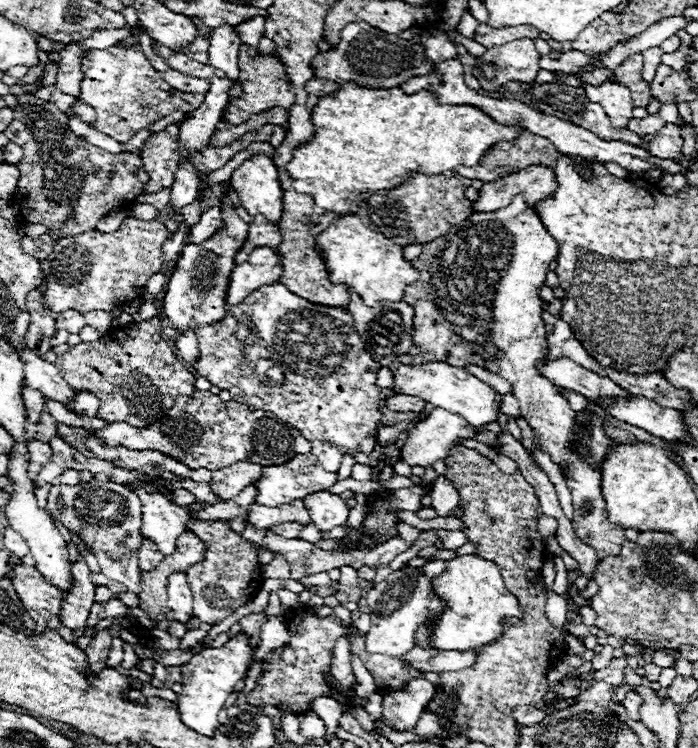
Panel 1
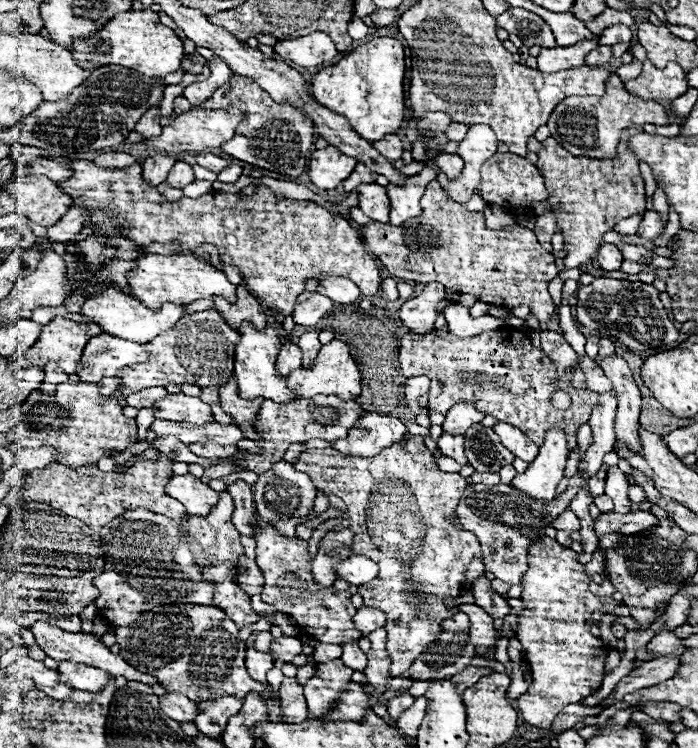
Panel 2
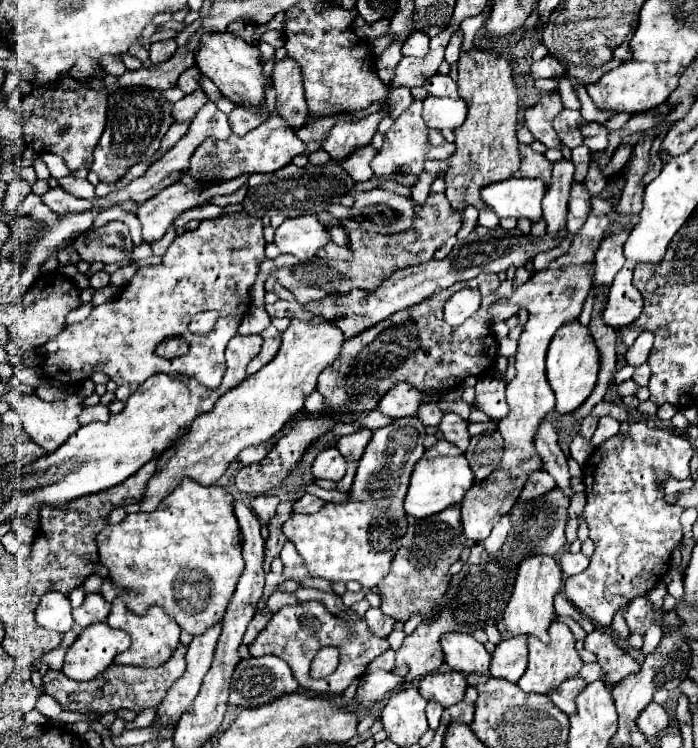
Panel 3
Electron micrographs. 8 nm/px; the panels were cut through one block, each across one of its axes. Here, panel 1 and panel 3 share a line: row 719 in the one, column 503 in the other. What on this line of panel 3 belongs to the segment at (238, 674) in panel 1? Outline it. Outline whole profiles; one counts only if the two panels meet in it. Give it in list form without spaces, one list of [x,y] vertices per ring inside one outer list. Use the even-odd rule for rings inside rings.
[[[508,178],[504,182],[488,184],[480,190],[482,202],[490,206],[500,218],[530,218],[532,222],[542,218],[542,198],[546,186],[542,180]]]

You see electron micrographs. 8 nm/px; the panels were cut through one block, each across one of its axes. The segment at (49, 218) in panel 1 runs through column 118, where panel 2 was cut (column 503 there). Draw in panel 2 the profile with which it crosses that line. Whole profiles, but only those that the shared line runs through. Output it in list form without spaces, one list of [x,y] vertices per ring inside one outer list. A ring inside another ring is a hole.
[[[496,152],[490,160],[484,162],[480,174],[482,174],[482,180],[476,188],[476,194],[480,194],[488,204],[510,206],[510,210],[516,210],[516,208],[528,210],[532,202],[548,198],[548,192],[544,188],[544,180],[542,180],[538,168],[522,156],[512,156],[510,152],[506,152],[506,154]]]

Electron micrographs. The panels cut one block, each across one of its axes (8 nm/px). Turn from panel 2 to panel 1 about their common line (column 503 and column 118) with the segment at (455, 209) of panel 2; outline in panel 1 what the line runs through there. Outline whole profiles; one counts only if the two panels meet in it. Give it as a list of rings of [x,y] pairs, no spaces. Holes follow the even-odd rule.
[[[126,218],[116,232],[84,232],[80,236],[60,238],[48,258],[42,262],[44,272],[44,306],[50,312],[68,308],[80,314],[90,310],[114,310],[126,302],[140,298],[152,274],[162,266],[160,246],[168,238],[168,230],[158,220]]]

